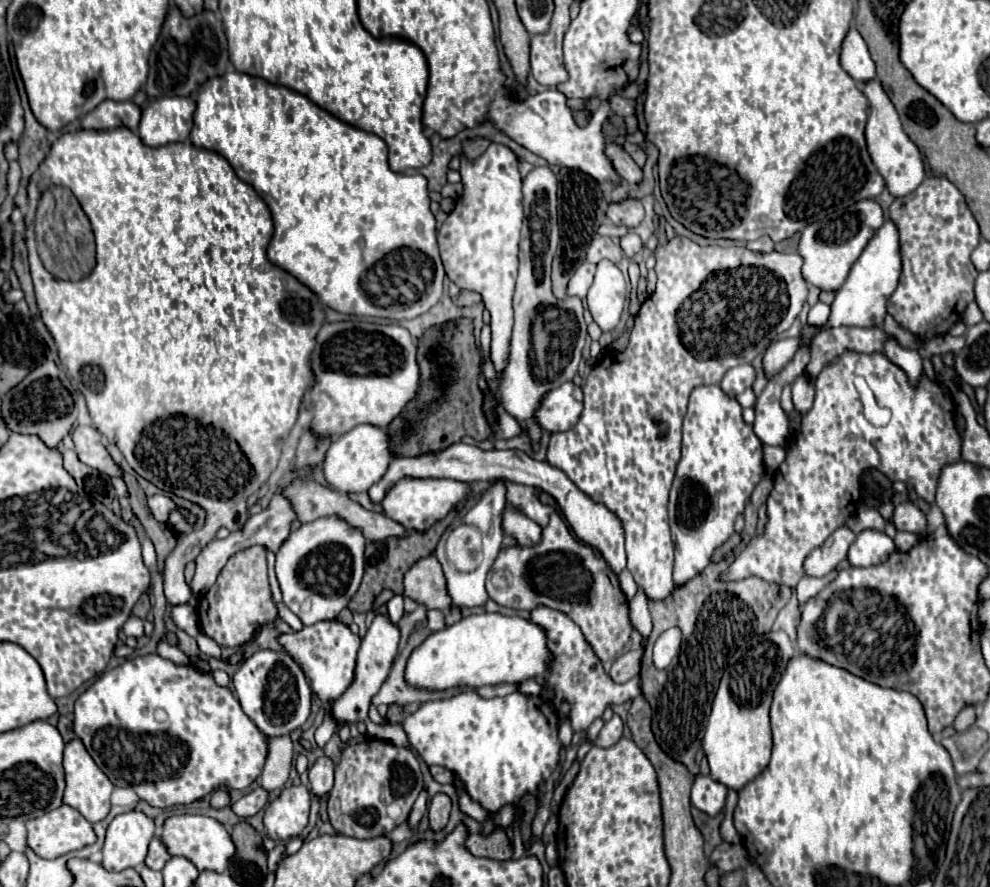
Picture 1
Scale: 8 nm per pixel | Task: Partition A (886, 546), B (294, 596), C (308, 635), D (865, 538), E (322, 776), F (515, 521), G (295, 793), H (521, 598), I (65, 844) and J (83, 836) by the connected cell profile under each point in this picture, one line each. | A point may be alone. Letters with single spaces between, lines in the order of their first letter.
A D
B
C
E
F
G
H
I J

